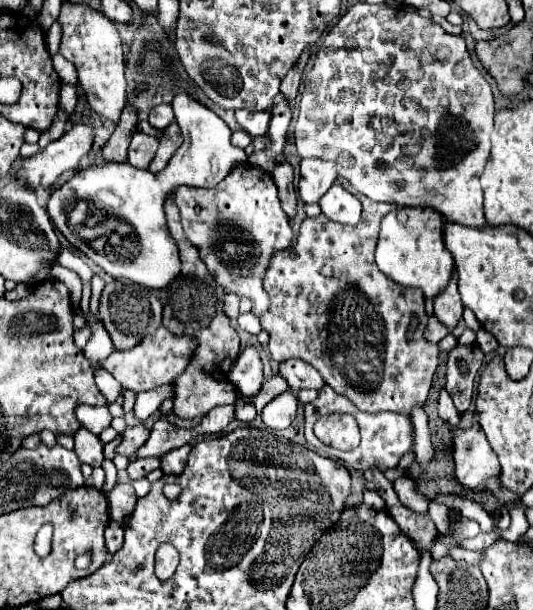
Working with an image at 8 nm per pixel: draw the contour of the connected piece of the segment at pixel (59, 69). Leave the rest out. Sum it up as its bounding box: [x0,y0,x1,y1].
[53,54,77,84]

